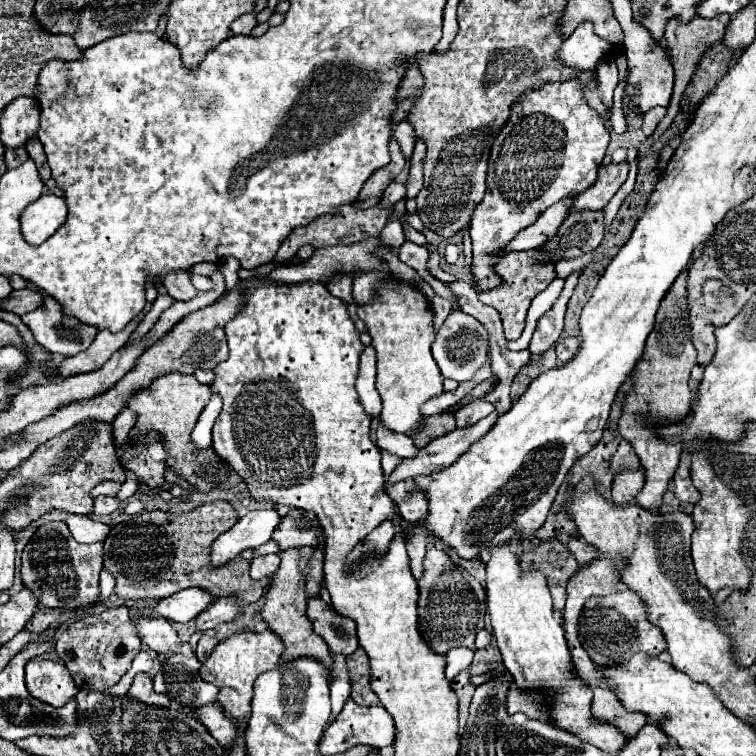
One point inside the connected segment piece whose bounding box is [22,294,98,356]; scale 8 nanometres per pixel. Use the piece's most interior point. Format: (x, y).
(57, 333)

